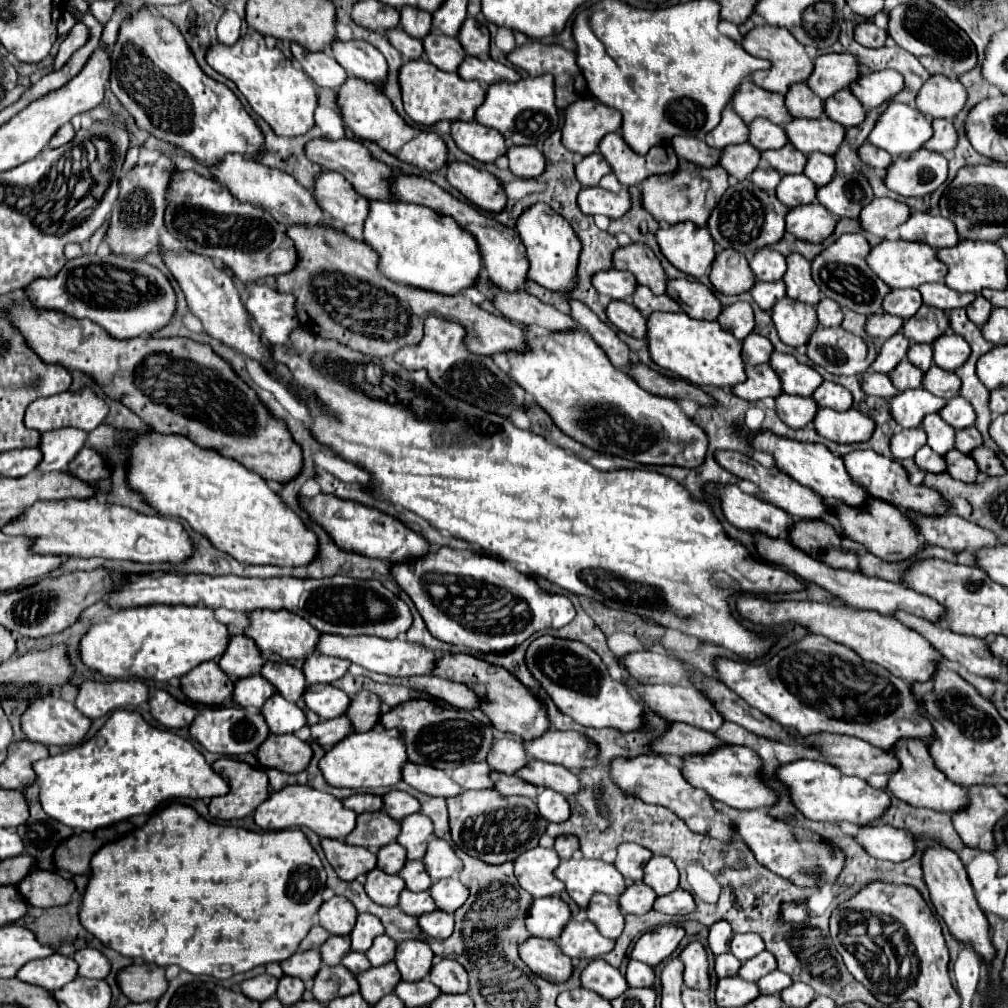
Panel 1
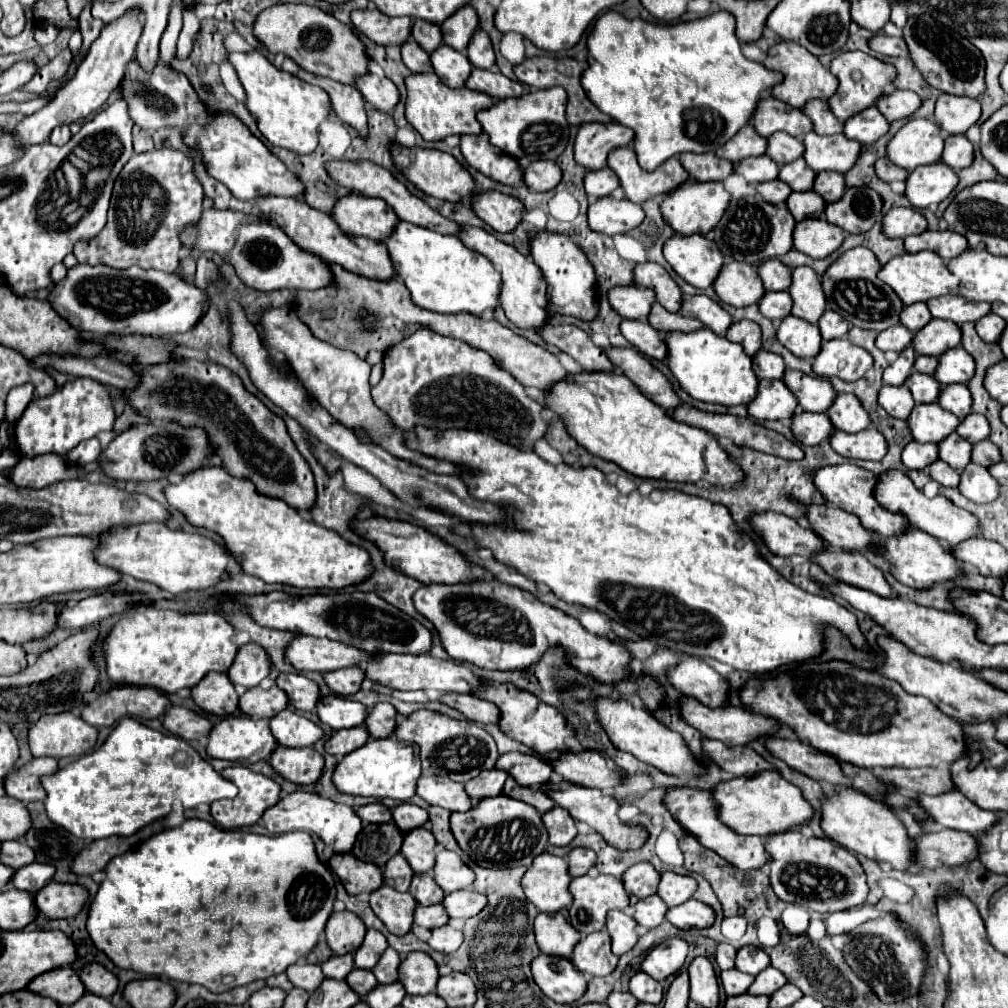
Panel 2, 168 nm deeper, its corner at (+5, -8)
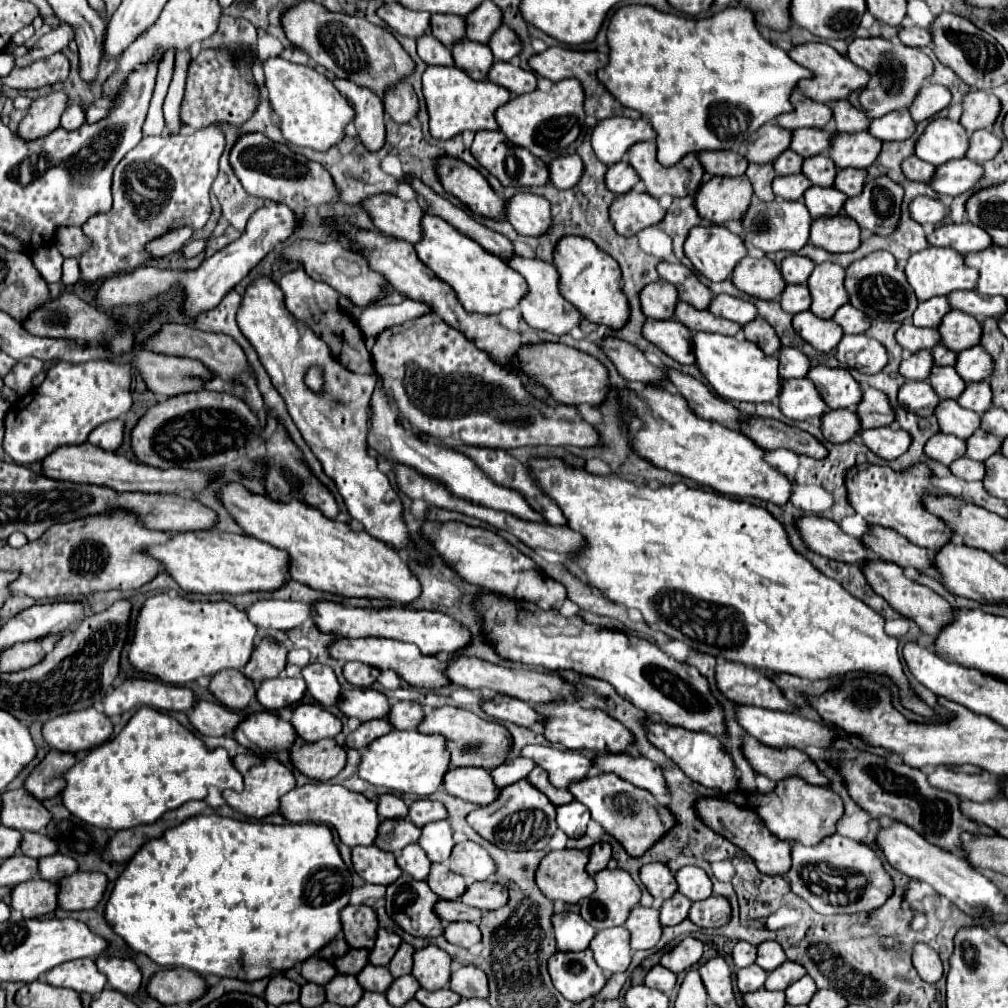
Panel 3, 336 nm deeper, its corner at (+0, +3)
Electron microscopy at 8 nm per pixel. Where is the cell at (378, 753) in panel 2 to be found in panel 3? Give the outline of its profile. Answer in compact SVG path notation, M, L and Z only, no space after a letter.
M394 730L386 736L380 736L368 746L368 752L362 754L360 778L384 786L396 792L410 792L420 798L428 798L444 786L444 774L450 770L450 752L446 750L446 738L440 734L422 734L418 730L400 732Z

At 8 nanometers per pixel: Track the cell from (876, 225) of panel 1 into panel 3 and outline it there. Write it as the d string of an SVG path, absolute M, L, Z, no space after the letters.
M918 196L910 204L910 214L916 222L920 224L940 224L946 216L950 216L950 206L942 204L938 198L928 198L928 196Z

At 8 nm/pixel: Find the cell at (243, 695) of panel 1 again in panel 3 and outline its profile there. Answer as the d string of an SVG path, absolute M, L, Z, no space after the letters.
M272 678L264 680L256 692L258 702L266 710L280 710L296 704L306 694L306 682L302 678Z

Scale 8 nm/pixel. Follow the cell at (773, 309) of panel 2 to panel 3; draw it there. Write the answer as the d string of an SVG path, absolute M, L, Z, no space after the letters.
M794 284L794 286L786 286L786 290L780 296L780 304L786 312L790 314L798 314L798 312L806 312L812 304L812 296L806 284Z

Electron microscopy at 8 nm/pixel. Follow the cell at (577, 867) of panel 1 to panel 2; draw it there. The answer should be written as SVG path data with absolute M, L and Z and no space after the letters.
M581 875L569 883L573 903L569 907L569 919L581 933L601 931L605 927L605 915L611 909L625 909L629 905L627 891L621 879L613 875Z

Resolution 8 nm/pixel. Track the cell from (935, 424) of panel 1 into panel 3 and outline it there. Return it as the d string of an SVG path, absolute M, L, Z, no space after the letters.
M976 432L968 438L968 450L966 450L966 456L972 458L972 460L978 460L978 462L984 462L988 460L990 456L994 456L996 452L1000 452L1002 448L1002 438L998 436L992 436L992 434L986 434L986 432Z

